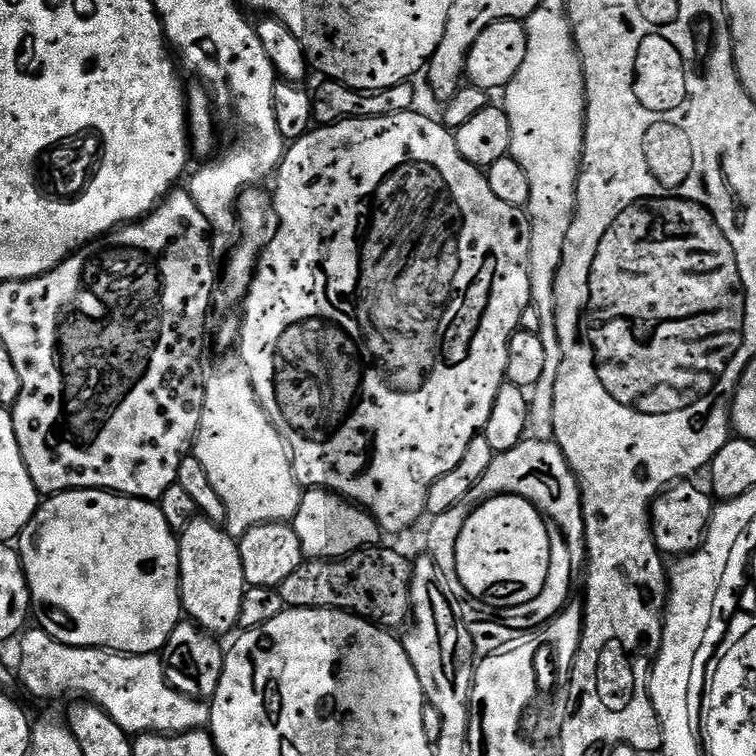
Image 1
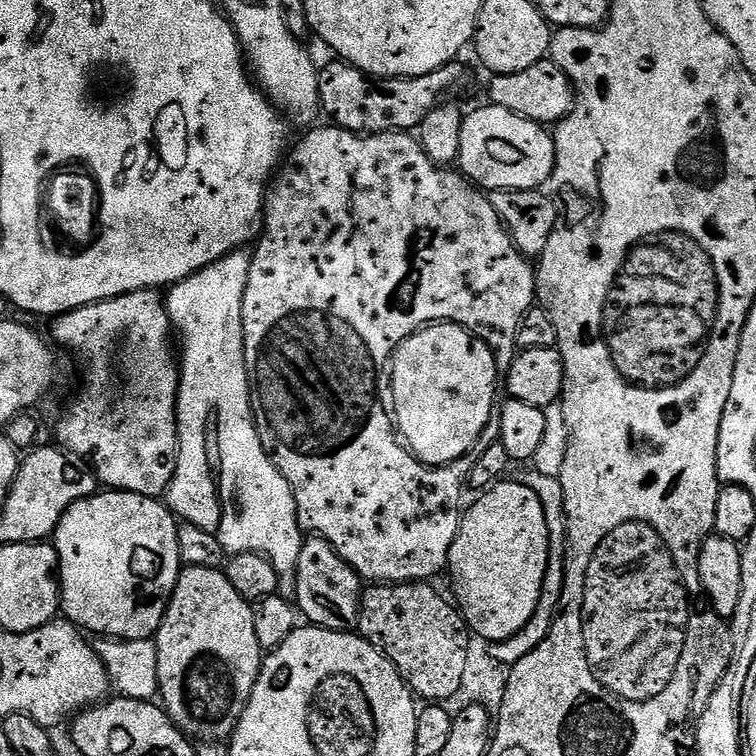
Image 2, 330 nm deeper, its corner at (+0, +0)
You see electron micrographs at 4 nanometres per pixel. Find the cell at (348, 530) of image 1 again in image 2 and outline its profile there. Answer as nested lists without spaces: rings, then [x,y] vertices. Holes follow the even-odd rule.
[[[321,536],[305,539],[302,554],[298,554],[294,603],[299,615],[309,625],[335,632],[347,632],[357,627],[360,618],[362,577],[340,557],[336,548]]]

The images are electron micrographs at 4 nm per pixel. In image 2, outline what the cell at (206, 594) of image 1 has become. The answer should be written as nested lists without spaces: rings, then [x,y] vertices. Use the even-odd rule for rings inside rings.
[[[185,567],[181,571],[164,620],[154,637],[158,650],[158,696],[173,724],[193,741],[227,741],[250,702],[262,663],[262,649],[254,634],[252,610],[253,605],[230,586],[220,568]]]

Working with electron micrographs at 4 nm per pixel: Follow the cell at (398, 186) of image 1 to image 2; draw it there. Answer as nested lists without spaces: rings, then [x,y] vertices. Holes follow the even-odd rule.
[[[335,126],[327,127],[308,130],[313,132],[306,133],[297,142],[296,149],[287,153],[264,193],[262,231],[254,244],[256,252],[251,253],[252,265],[242,302],[244,353],[248,385],[252,391],[252,413],[256,415],[256,429],[266,454],[284,475],[286,482],[290,482],[301,532],[321,536],[332,543],[337,554],[365,581],[386,584],[428,582],[433,579],[431,576],[447,569],[450,546],[460,529],[460,495],[466,492],[468,475],[470,470],[474,470],[476,457],[486,454],[488,447],[494,446],[500,439],[500,409],[494,407],[490,410],[490,422],[486,422],[484,433],[472,447],[471,454],[449,464],[429,466],[416,459],[403,443],[398,442],[398,429],[393,417],[385,401],[384,404],[380,401],[380,371],[383,368],[385,371],[391,365],[396,348],[403,340],[430,324],[447,322],[475,330],[496,355],[497,369],[507,374],[518,355],[516,339],[519,328],[537,303],[536,269],[514,246],[487,195],[459,171],[433,162],[422,150],[415,135],[407,132],[361,134]]]

